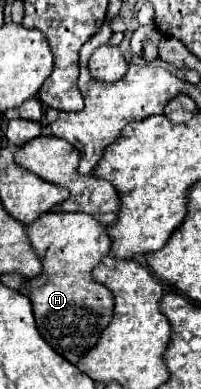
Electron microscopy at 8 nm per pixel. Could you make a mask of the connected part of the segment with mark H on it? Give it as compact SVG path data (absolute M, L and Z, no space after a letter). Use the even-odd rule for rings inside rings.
M45 213L37 221L33 221L33 225L27 227L27 235L29 235L31 247L35 249L43 265L43 271L33 279L25 279L19 291L25 297L29 297L33 305L33 315L35 315L35 323L41 337L69 363L77 365L77 361L99 341L103 329L109 325L113 317L111 291L91 277L93 267L109 253L111 239L105 235L105 225L97 223L93 215L87 215L87 213Z

